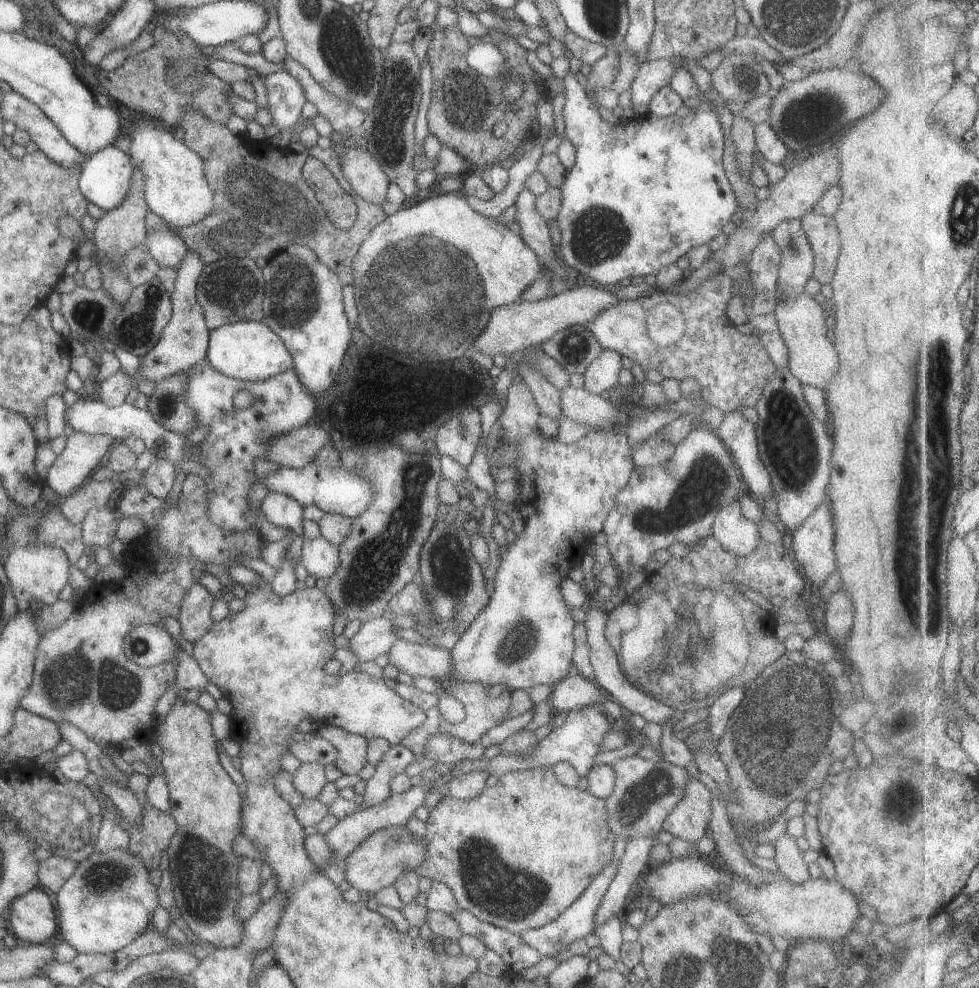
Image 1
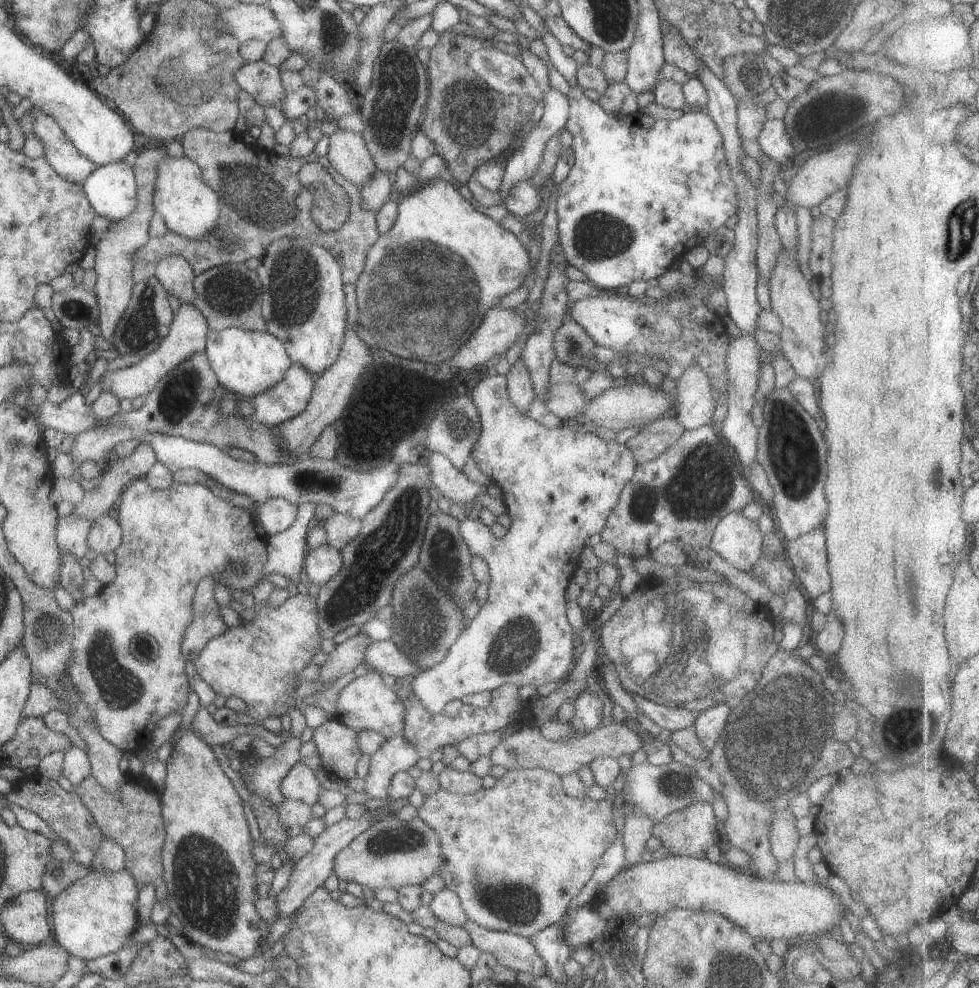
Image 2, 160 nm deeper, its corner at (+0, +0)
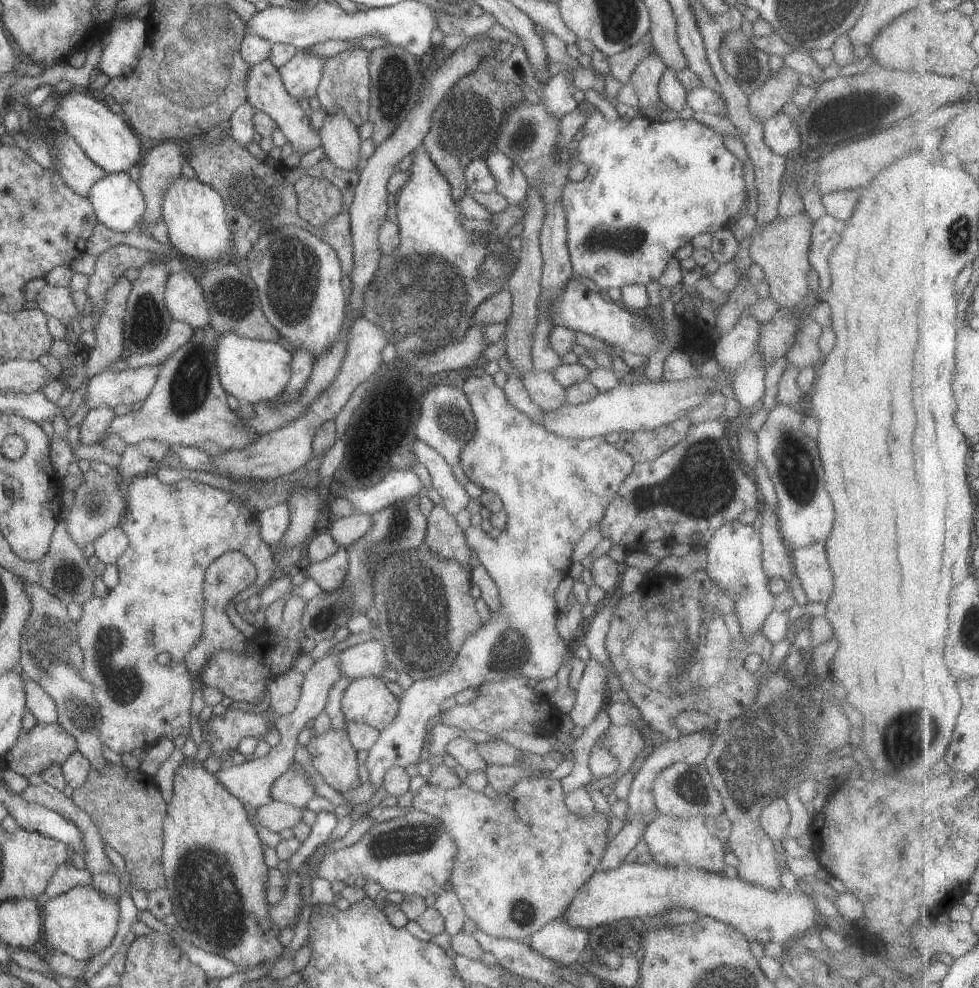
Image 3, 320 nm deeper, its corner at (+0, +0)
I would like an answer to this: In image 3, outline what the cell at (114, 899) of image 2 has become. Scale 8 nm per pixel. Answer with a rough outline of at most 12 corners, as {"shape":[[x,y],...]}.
{"shape":[[77,885],[40,902],[42,942],[79,960],[109,945],[117,899]]}

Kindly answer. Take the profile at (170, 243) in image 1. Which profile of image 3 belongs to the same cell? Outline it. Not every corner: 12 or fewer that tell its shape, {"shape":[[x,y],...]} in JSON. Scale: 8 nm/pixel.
{"shape":[[187,271],[168,273],[164,305],[192,329],[210,324],[201,287]]}

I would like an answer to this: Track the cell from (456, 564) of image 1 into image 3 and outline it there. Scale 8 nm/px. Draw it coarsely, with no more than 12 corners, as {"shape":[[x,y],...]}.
{"shape":[[441,504],[426,516],[424,543],[470,570],[463,531]]}

